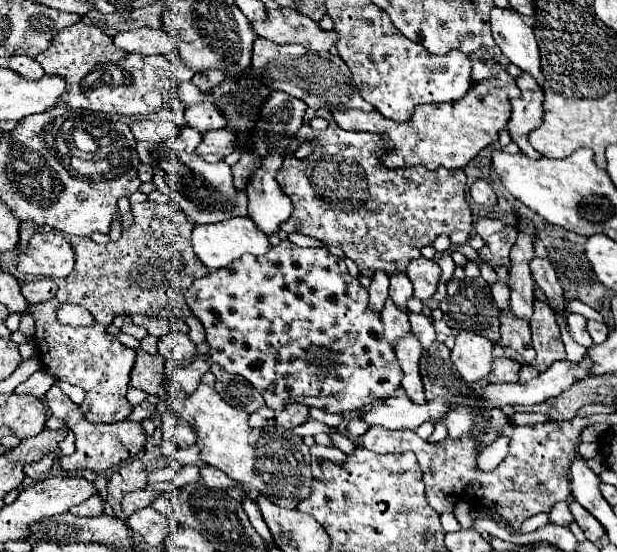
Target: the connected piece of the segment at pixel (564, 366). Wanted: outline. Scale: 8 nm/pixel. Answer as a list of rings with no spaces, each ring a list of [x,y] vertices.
[[[585,355],[579,363],[571,363],[571,361],[557,361],[553,363],[547,371],[539,373],[539,377],[535,377],[533,381],[521,385],[521,383],[495,383],[495,385],[487,385],[483,383],[483,387],[477,389],[477,395],[483,397],[487,401],[487,407],[505,407],[505,405],[523,405],[523,407],[531,407],[535,403],[543,403],[547,399],[553,399],[557,395],[561,395],[565,389],[569,389],[571,385],[575,385],[577,381],[581,381],[583,377],[589,375],[589,369],[593,369],[593,361],[589,361],[589,357]]]

